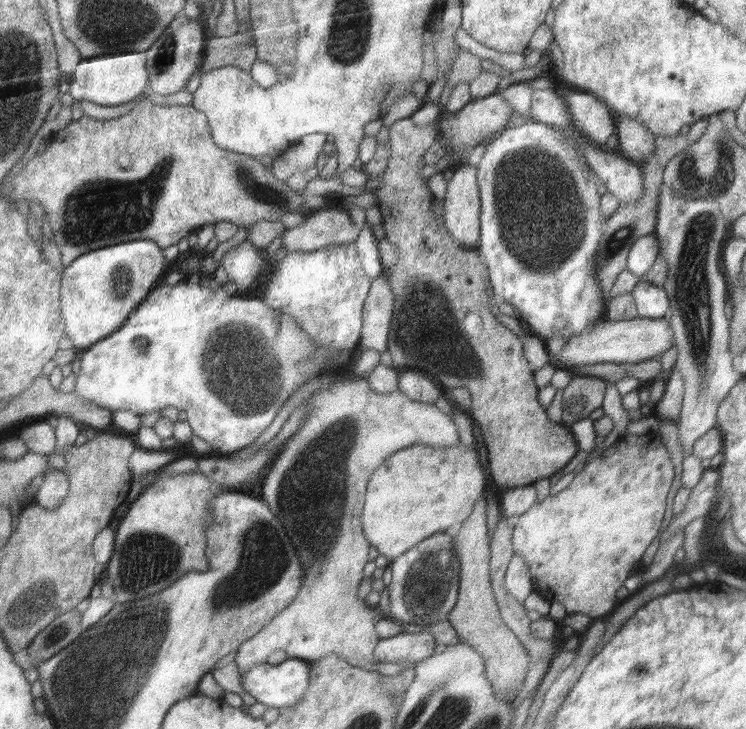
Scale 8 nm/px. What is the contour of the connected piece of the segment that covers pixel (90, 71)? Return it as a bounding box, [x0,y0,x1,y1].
[71,52,151,106]

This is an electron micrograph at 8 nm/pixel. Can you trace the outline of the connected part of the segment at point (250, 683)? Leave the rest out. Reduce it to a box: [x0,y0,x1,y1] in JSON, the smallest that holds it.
[242,658,313,709]

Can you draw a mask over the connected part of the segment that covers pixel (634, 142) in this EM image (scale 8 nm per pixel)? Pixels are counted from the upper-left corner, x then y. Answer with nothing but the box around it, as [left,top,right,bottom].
[613,112,654,162]

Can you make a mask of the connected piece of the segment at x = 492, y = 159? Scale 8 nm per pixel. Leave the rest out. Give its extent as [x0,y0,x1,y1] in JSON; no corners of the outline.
[477,120,607,341]

